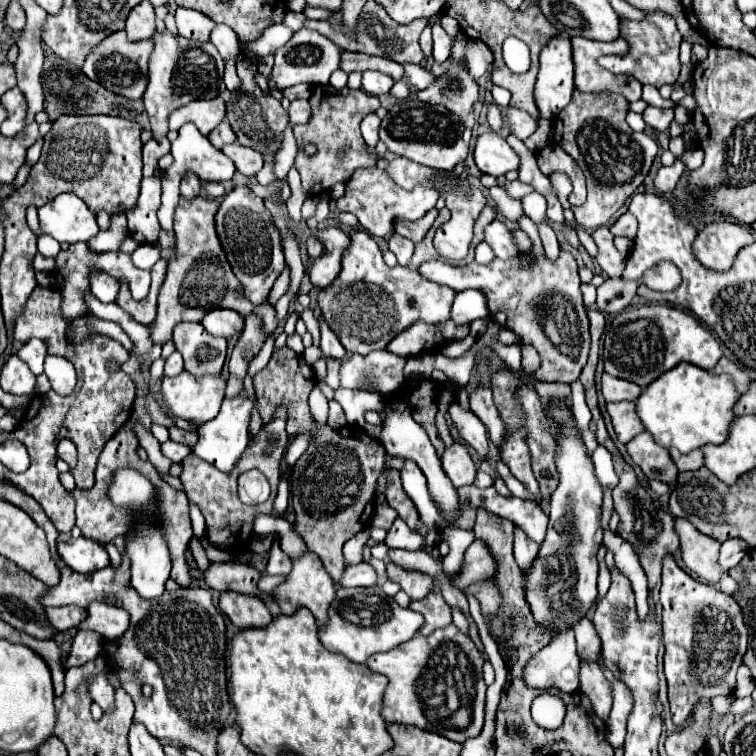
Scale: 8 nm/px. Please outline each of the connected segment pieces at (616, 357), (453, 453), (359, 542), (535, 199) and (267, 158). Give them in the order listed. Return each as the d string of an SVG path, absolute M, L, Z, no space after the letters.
M642 305L612 319L610 329L604 333L602 355L608 375L646 387L682 361L712 371L724 353L718 339L690 313L666 305Z
M454 443L442 455L442 467L454 487L472 485L476 477L476 463L462 443Z
M368 529L360 531L358 535L354 535L354 537L344 545L346 563L350 563L350 565L362 563L362 549L364 549L364 545L366 545L368 541L370 541L370 531L368 531Z
M530 193L522 197L524 213L546 213L546 199L540 193Z
M264 155L264 167L256 175L256 179L258 179L260 185L270 185L272 181L276 181L276 175L272 171L272 163L274 163L274 155Z

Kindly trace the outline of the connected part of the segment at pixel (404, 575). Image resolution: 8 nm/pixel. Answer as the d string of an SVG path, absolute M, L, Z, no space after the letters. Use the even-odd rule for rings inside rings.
M388 561L386 565L388 569L388 577L390 581L398 583L402 587L402 591L410 597L410 599L422 599L428 595L430 587L432 587L432 577L426 573L410 573L406 569L402 569L400 565Z

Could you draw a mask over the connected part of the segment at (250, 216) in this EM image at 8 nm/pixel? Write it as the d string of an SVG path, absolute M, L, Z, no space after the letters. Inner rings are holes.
M234 187L224 199L216 215L216 229L220 243L226 251L226 257L232 265L234 275L246 289L246 297L260 305L266 301L276 277L284 269L284 249L280 233L274 225L270 211L264 205L264 199L256 197L248 187Z

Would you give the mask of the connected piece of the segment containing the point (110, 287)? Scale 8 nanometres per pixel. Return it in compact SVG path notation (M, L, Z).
M94 271L90 275L90 291L102 303L112 303L118 295L118 281L114 281L114 277L108 277L108 273L104 271Z

